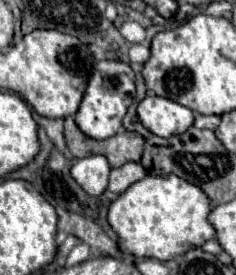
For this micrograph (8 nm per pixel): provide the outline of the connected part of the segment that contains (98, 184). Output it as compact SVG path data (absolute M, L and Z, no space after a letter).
M88 156L72 166L72 178L90 194L100 196L108 186L110 164L104 156Z

